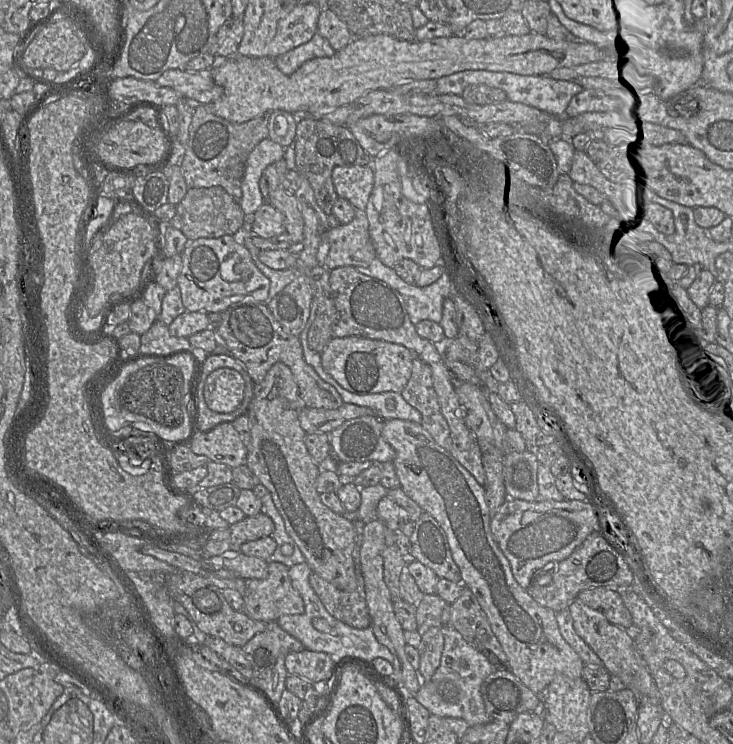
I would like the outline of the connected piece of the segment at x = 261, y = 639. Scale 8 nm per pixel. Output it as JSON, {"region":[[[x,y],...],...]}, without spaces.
{"region":[[[277,621],[268,622],[263,632],[256,634],[242,647],[245,657],[252,664],[253,677],[260,677],[261,673],[270,669],[278,657],[304,650],[304,645],[284,631]]]}

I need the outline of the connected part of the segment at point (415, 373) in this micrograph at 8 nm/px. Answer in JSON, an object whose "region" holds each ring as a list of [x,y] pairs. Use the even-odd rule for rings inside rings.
{"region":[[[414,357],[411,377],[401,392],[404,400],[421,414],[422,427],[435,442],[450,451],[451,438],[447,421],[443,417],[432,380],[431,368]]]}

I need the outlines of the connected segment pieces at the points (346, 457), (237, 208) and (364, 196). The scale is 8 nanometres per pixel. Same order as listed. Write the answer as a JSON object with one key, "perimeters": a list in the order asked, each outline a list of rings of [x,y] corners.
{"perimeters":[[[[377,415],[349,420],[330,433],[332,458],[336,462],[392,462],[395,450],[383,438],[385,420]]],[[[220,186],[190,188],[179,204],[170,225],[180,230],[189,240],[219,238],[225,235],[240,236],[247,222],[241,206]]],[[[372,166],[335,167],[332,180],[340,198],[349,201],[355,210],[366,210],[375,181]]]]}

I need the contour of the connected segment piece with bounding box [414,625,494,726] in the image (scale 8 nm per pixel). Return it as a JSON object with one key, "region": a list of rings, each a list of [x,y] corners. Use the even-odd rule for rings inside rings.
{"region":[[[443,625],[444,647],[440,665],[432,678],[424,682],[416,692],[415,699],[423,705],[430,714],[439,717],[461,718],[469,726],[486,724],[491,717],[487,714],[481,684],[494,671],[494,665],[487,656],[467,642],[461,633],[450,625]]]}

